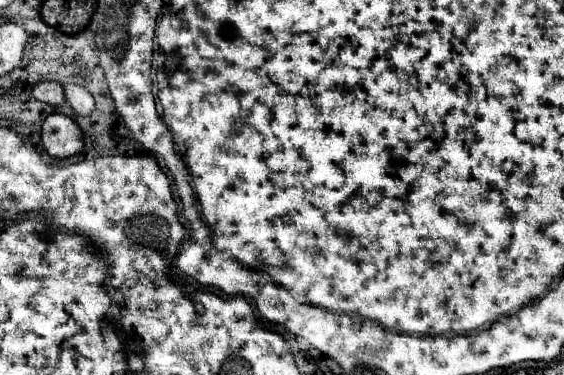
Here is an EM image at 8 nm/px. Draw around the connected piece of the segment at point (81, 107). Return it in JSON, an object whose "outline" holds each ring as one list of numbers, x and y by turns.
{"outline":[[64,84,64,92,66,92,66,102,72,106,72,110,76,114,90,114,94,110,94,98,92,94,78,84]]}

